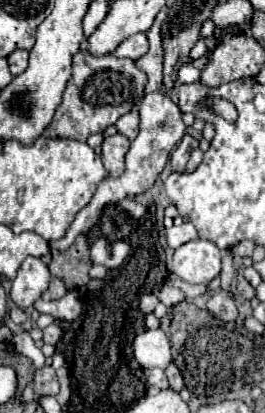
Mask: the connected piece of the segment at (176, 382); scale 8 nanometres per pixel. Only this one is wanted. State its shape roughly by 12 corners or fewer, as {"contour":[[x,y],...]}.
{"contour":[[175,363],[165,369],[169,389],[183,389],[183,377]]}

